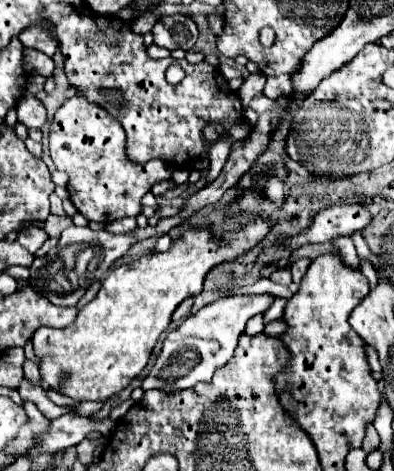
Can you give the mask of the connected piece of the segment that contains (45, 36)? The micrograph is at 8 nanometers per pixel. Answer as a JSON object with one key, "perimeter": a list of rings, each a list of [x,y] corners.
{"perimeter":[[[44,19],[22,31],[18,39],[22,41],[24,47],[33,48],[53,57],[58,46],[57,42],[50,42],[49,20]]]}

